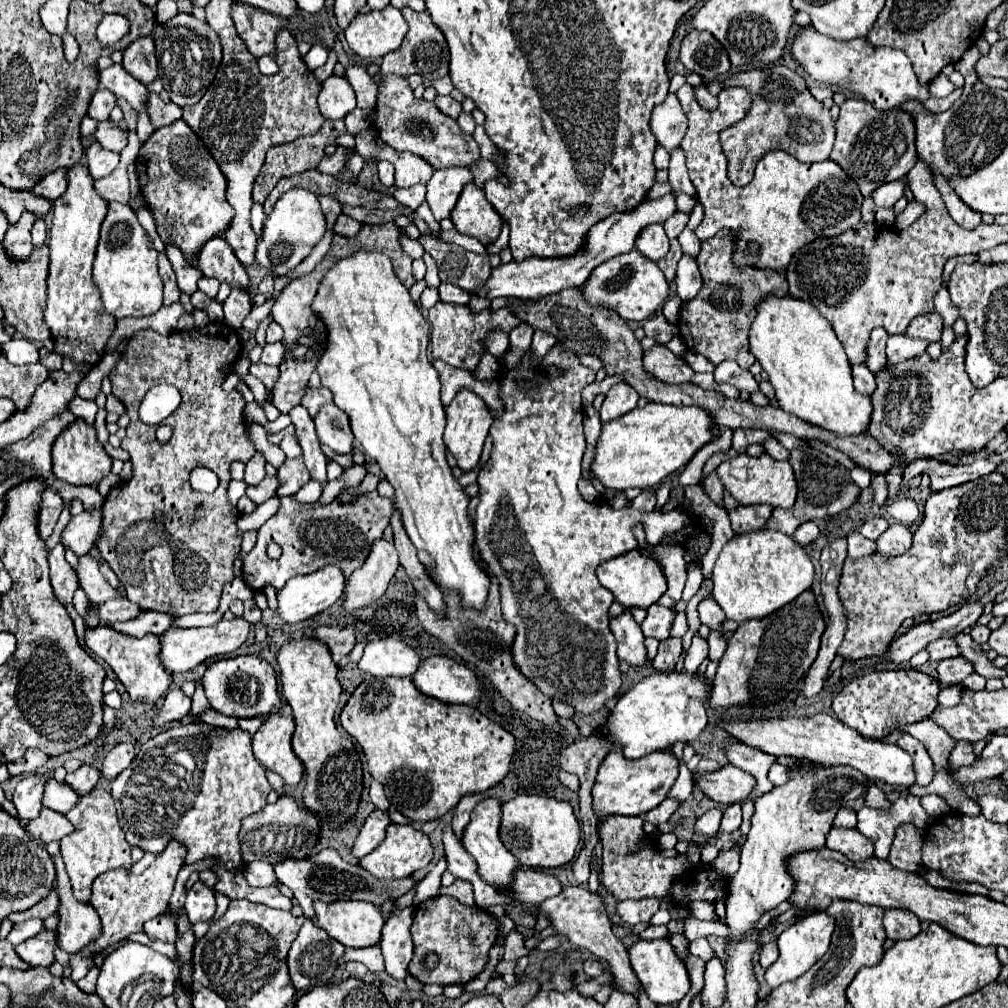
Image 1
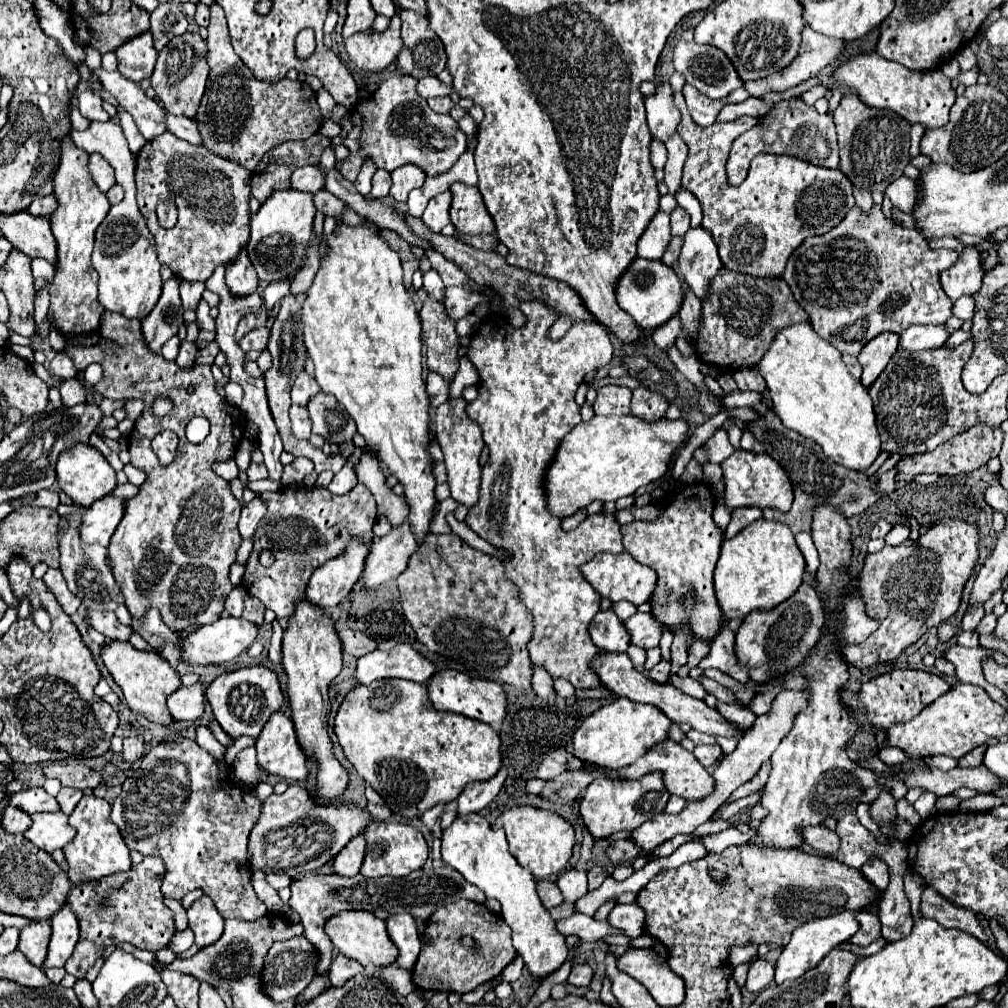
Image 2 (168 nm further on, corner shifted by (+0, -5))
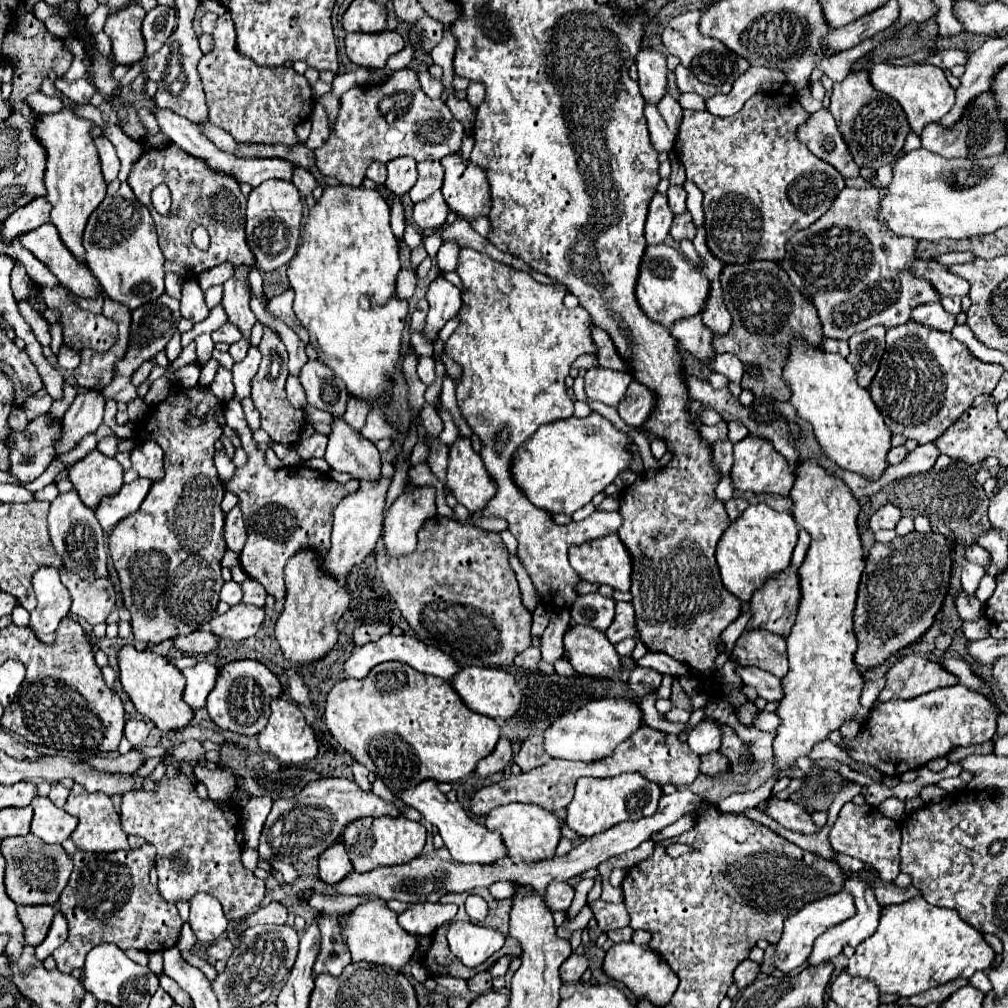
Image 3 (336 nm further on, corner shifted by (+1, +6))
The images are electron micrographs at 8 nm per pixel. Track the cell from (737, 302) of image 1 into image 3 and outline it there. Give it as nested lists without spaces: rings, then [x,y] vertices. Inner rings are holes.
[[[757,260],[749,264],[727,264],[721,270],[719,280],[723,286],[723,300],[733,322],[727,334],[713,336],[713,350],[735,354],[745,366],[761,366],[761,378],[749,378],[749,384],[743,388],[749,388],[755,396],[769,394],[781,402],[787,402],[791,394],[781,378],[781,368],[791,336],[801,334],[813,346],[819,346],[823,338],[815,306],[791,284],[789,276],[777,262]]]

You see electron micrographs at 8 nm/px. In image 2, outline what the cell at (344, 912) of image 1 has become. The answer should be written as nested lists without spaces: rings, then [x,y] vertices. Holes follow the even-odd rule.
[[[346,911],[338,917],[332,917],[326,923],[326,935],[334,943],[334,949],[344,953],[346,957],[358,961],[364,967],[388,967],[398,959],[398,947],[390,941],[386,931],[386,921],[374,917],[370,911]]]

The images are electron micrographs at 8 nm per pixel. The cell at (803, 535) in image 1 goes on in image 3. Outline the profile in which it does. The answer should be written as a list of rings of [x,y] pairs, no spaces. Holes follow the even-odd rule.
[[[801,528],[801,530],[799,530],[799,542],[797,542],[795,552],[793,552],[793,558],[791,558],[791,564],[793,564],[793,566],[801,566],[801,564],[803,564],[809,546],[811,546],[811,534]]]

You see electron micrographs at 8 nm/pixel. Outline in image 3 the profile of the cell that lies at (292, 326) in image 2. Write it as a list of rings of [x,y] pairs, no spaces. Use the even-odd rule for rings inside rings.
[[[269,326],[263,328],[263,340],[259,344],[259,350],[263,354],[263,360],[261,360],[257,374],[251,380],[251,398],[257,406],[257,410],[261,412],[261,426],[275,442],[281,442],[285,446],[295,444],[301,436],[301,430],[305,424],[305,414],[299,410],[293,410],[293,406],[289,404],[289,400],[285,396],[285,380],[287,380],[285,358],[287,358],[287,354],[285,354],[285,346],[281,346],[281,340],[277,338],[277,334],[273,334],[273,330],[269,330]]]

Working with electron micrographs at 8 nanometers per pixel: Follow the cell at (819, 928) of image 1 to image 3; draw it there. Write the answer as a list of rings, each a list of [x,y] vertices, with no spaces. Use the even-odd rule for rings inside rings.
[[[845,890],[803,906],[797,914],[793,914],[791,918],[785,920],[785,930],[783,930],[783,936],[777,944],[777,952],[775,952],[775,958],[773,958],[775,966],[781,972],[791,972],[791,970],[803,966],[803,962],[809,958],[809,954],[813,950],[813,942],[821,936],[821,932],[837,926],[837,922],[845,922],[845,920],[853,918],[853,914],[857,914],[855,910],[857,908],[853,906],[853,896]]]

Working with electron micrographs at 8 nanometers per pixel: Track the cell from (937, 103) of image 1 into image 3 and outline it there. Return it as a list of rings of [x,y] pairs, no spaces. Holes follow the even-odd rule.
[[[845,188],[827,214],[823,214],[809,228],[799,230],[787,242],[787,254],[781,260],[781,266],[797,290],[801,290],[801,294],[805,294],[805,298],[815,304],[825,338],[849,340],[855,332],[863,332],[877,324],[893,328],[909,322],[913,308],[929,302],[941,302],[941,294],[933,288],[933,284],[929,284],[929,280],[917,278],[911,270],[911,264],[917,262],[917,240],[889,234],[889,230],[877,222],[877,202],[877,188]]]

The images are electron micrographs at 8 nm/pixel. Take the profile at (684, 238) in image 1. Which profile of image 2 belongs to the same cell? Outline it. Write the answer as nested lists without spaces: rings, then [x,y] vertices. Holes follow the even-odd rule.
[[[702,227],[690,229],[684,235],[684,247],[678,259],[678,269],[684,275],[692,293],[704,301],[708,297],[708,289],[712,277],[720,271],[722,261],[716,251],[716,243],[710,233]]]

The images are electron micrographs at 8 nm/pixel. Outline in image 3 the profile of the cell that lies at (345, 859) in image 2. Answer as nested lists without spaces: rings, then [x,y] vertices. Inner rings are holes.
[[[335,842],[319,856],[319,878],[327,884],[339,882],[351,870],[353,864],[349,862],[349,856],[345,854],[345,846],[341,846],[341,842]]]

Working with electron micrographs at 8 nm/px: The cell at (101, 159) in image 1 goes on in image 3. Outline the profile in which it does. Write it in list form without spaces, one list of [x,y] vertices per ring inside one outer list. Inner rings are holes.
[[[105,136],[95,138],[95,146],[99,150],[99,160],[101,160],[105,182],[113,182],[117,178],[117,174],[119,174],[119,158],[117,158],[115,146]]]

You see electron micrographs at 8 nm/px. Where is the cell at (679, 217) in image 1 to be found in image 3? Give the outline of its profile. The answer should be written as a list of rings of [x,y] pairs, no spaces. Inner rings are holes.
[[[671,186],[669,192],[667,192],[667,198],[669,198],[669,206],[673,210],[673,214],[681,214],[685,212],[685,202],[687,202],[687,192],[683,190],[683,186]]]

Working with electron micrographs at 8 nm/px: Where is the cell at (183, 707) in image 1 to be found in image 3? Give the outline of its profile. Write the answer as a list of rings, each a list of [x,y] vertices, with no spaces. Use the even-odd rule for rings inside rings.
[[[199,662],[193,668],[185,668],[183,676],[187,678],[187,686],[183,692],[183,702],[189,704],[193,710],[205,706],[205,698],[215,686],[217,680],[217,666],[209,662]]]

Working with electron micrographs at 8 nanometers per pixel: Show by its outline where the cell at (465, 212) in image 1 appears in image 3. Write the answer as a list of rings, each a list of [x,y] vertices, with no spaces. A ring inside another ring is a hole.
[[[459,154],[447,156],[441,164],[445,168],[441,192],[447,206],[465,220],[487,216],[491,210],[491,196],[485,172],[471,162],[463,162]]]

